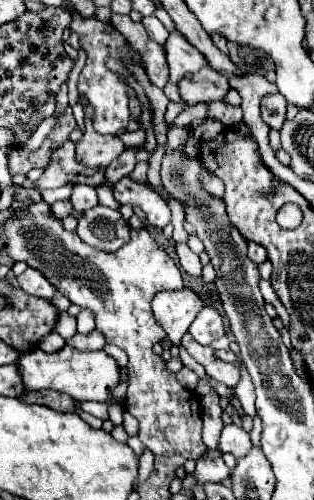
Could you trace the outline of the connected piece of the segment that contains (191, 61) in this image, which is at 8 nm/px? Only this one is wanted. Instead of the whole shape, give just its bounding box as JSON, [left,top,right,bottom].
[164,32,206,103]

